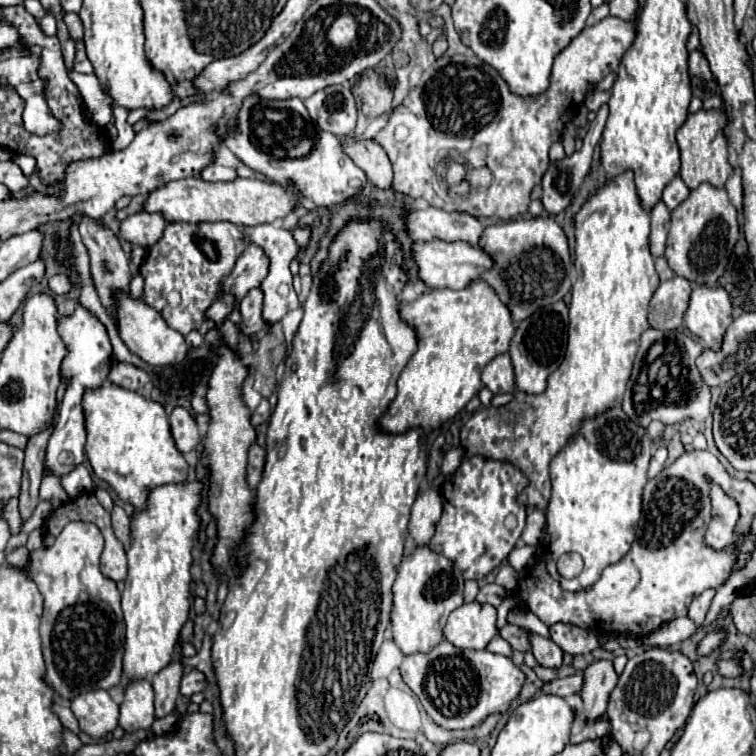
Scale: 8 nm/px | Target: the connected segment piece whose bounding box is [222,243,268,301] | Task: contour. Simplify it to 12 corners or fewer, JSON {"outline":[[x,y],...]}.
{"outline":[[246,243],[222,291],[244,293],[268,275],[264,249]]}

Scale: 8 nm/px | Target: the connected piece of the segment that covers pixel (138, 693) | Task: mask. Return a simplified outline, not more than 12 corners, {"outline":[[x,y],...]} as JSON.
{"outline":[[134,681],[124,691],[120,725],[134,733],[154,721],[150,681]]}

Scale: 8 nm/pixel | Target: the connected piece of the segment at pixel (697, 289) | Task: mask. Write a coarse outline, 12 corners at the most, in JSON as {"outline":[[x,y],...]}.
{"outline":[[694,285],[684,325],[722,349],[732,303],[726,289]]}

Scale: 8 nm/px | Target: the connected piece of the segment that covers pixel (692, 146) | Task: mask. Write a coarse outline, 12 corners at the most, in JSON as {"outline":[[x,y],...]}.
{"outline":[[724,111],[688,115],[676,133],[680,177],[724,187],[732,173]]}

